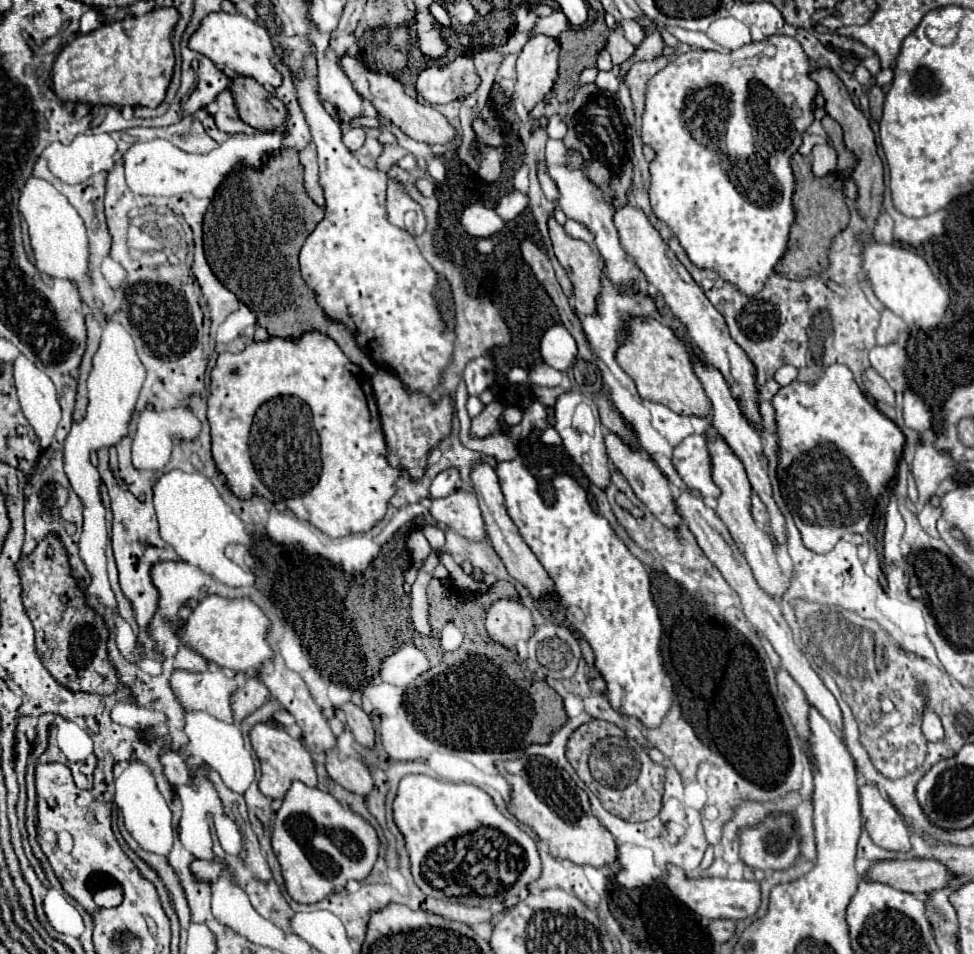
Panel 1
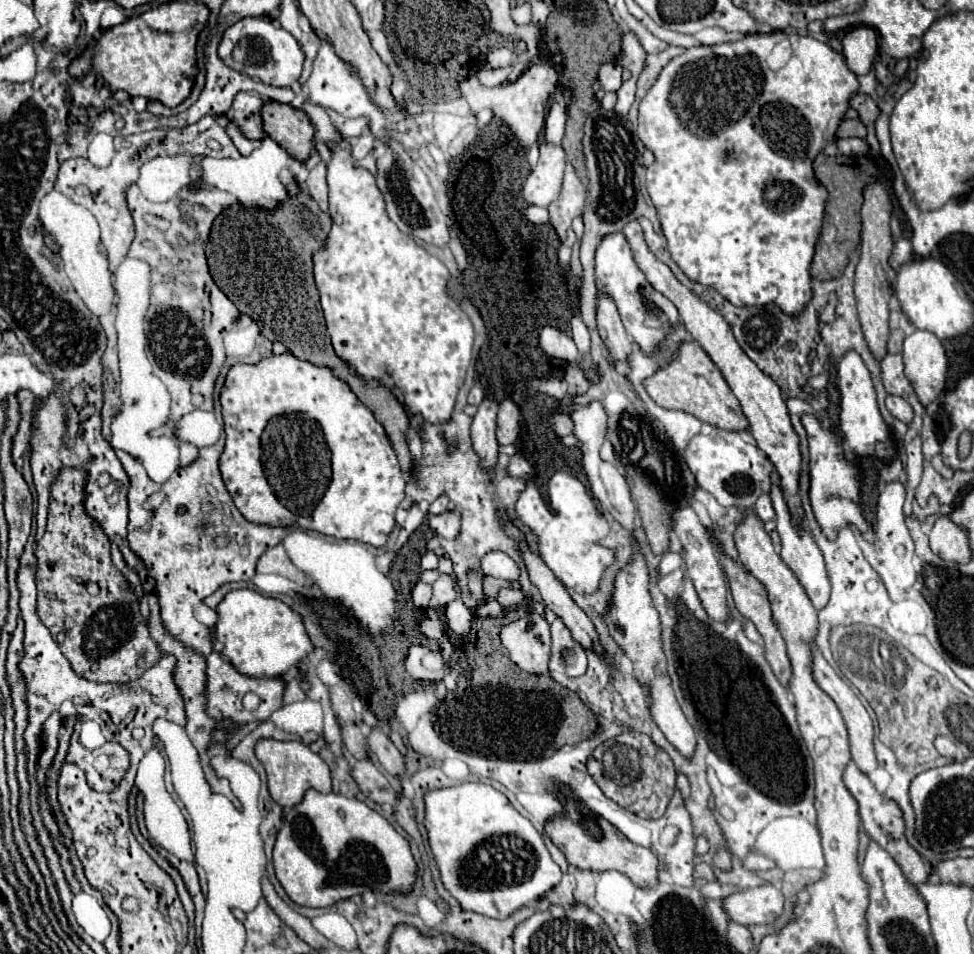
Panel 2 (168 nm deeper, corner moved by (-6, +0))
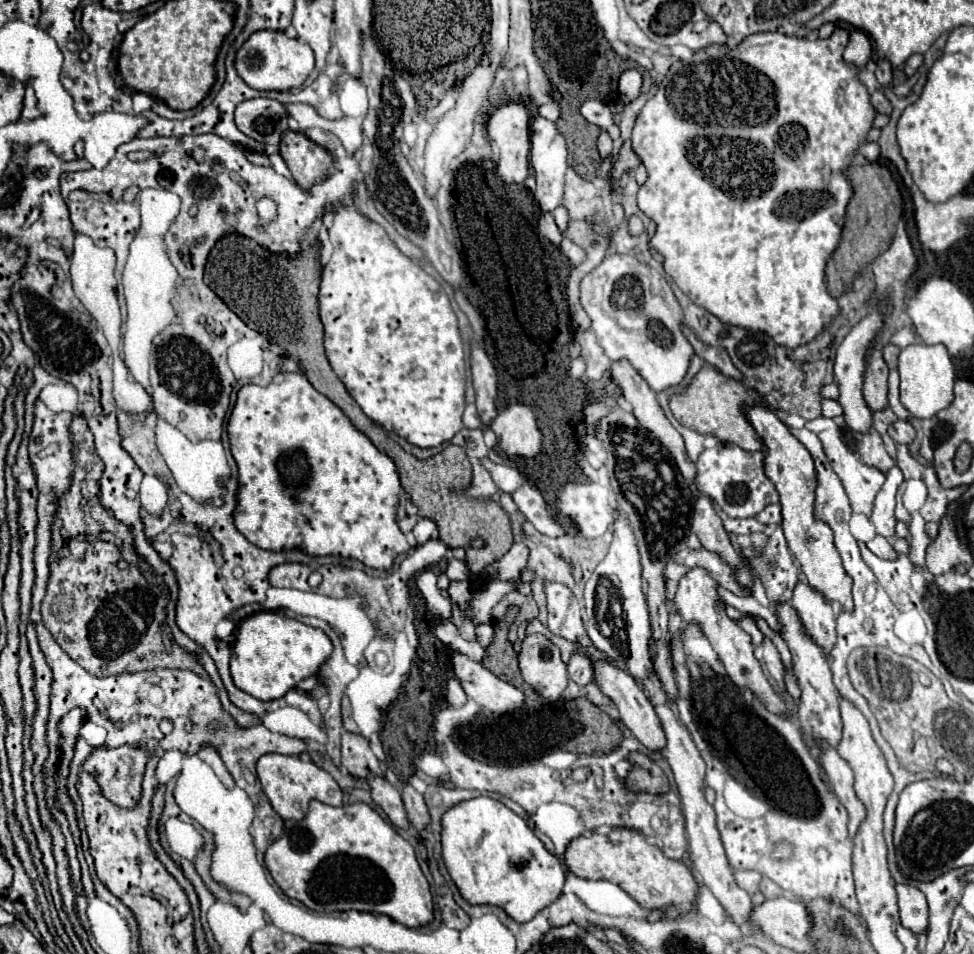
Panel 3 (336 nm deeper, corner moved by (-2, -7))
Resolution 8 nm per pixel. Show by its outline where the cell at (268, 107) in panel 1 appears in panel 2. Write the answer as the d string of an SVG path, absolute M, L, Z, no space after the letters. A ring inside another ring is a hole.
M278 101L264 105L264 131L290 157L304 163L314 149L314 125L304 111Z

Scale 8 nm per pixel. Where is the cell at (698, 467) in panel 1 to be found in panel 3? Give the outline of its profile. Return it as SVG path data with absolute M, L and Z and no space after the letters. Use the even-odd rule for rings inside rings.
M720 442L716 448L706 448L696 462L694 484L700 494L714 500L732 518L756 516L766 504L778 502L778 492L774 484L766 478L762 468L764 454L748 452L736 444Z

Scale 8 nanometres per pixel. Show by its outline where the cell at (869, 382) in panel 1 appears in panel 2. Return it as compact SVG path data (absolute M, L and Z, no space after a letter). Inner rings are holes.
M888 395L888 397L886 397L886 407L888 407L888 411L890 411L896 419L900 419L902 423L906 423L906 425L912 423L914 411L912 411L912 407L910 407L910 403L908 403L906 399Z

